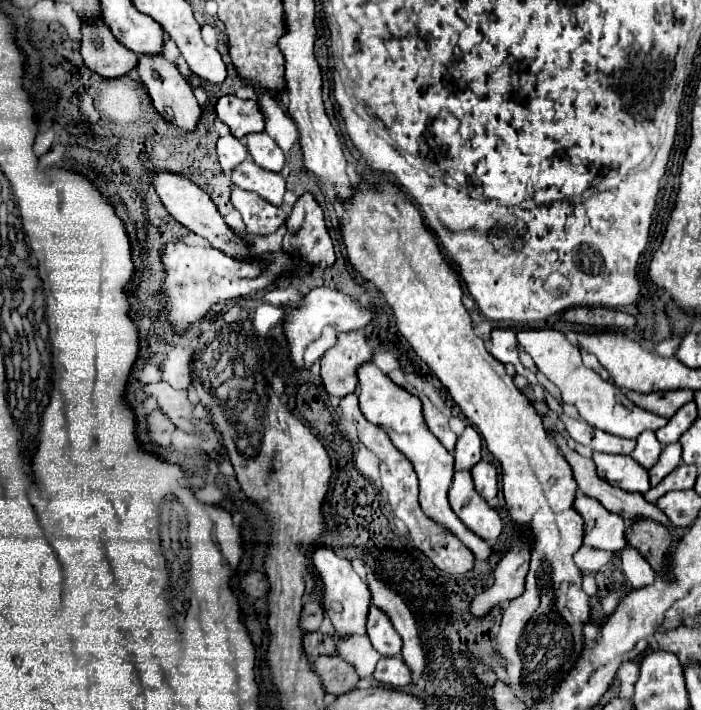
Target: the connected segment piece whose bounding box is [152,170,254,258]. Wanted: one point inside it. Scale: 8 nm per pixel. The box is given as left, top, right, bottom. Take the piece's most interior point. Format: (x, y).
(192, 207)

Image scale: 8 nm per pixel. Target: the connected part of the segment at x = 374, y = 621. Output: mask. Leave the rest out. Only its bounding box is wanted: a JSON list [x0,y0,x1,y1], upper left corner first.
[366,606,402,658]

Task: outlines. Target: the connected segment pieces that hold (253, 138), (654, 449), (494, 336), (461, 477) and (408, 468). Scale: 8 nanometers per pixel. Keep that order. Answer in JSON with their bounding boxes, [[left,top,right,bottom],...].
[[244,132,284,172],[630,430,662,468],[486,328,536,384],[448,470,502,544],[340,394,474,574]]

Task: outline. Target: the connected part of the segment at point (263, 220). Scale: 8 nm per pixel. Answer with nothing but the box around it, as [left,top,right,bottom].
[232,188,286,236]

